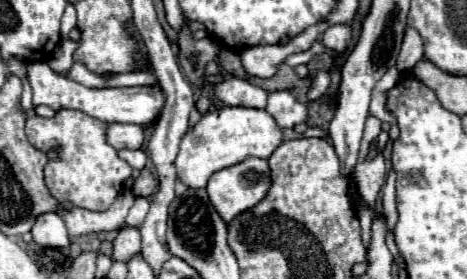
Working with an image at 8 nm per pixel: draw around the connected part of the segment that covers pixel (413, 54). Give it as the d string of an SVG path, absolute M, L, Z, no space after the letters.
M406 28L406 36L396 60L396 68L400 74L408 74L412 72L414 64L420 60L424 60L424 42L414 28Z

